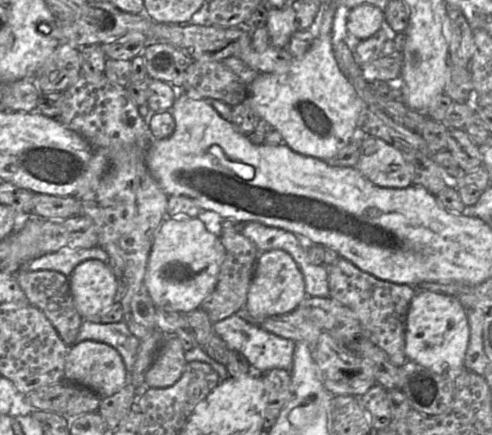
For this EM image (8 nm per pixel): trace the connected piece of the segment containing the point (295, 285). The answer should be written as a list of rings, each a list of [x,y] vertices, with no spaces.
[[[278,249],[260,252],[244,306],[249,317],[263,320],[266,317],[290,313],[306,297],[302,272],[290,254]]]

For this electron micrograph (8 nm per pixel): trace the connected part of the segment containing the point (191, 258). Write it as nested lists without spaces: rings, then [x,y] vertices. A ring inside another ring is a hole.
[[[167,217],[154,237],[145,273],[145,285],[156,309],[188,313],[200,308],[217,284],[224,258],[220,236],[210,233],[198,218]]]

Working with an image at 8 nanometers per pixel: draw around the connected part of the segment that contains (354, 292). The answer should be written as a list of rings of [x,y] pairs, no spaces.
[[[339,257],[333,265],[326,268],[328,270],[329,297],[353,312],[360,321],[366,335],[385,353],[390,363],[397,367],[403,365],[407,360],[405,355],[406,318],[411,300],[416,293],[416,288],[407,284],[396,284],[381,280],[360,270],[343,257]]]

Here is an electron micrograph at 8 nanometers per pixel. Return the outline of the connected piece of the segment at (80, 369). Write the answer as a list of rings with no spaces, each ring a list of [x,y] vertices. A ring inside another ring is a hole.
[[[85,340],[69,347],[65,369],[65,381],[91,389],[101,398],[119,391],[129,380],[124,361],[119,352],[109,344]]]

